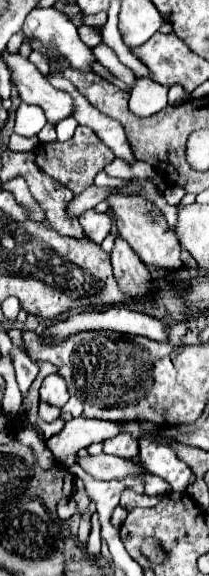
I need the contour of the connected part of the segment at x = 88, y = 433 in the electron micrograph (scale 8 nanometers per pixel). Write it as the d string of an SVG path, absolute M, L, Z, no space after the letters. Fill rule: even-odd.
M73 418L65 424L61 434L51 436L45 444L67 466L75 466L77 452L81 448L87 448L95 442L105 442L109 438L115 438L121 432L127 432L137 440L143 438L143 430L139 422L109 422L109 420Z

